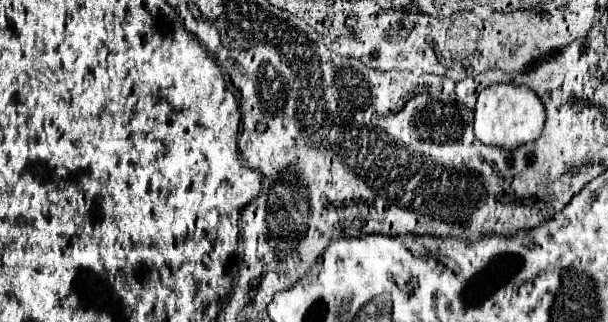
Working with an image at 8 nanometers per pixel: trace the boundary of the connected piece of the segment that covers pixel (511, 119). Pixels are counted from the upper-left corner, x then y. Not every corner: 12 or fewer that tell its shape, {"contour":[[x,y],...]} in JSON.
{"contour":[[492,84],[474,108],[480,142],[516,148],[544,128],[534,90]]}

